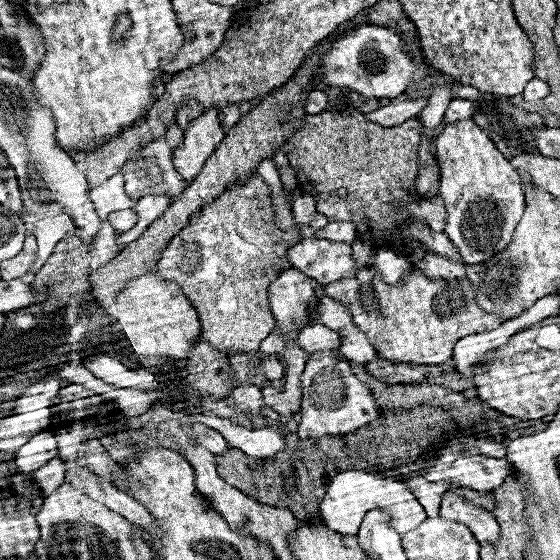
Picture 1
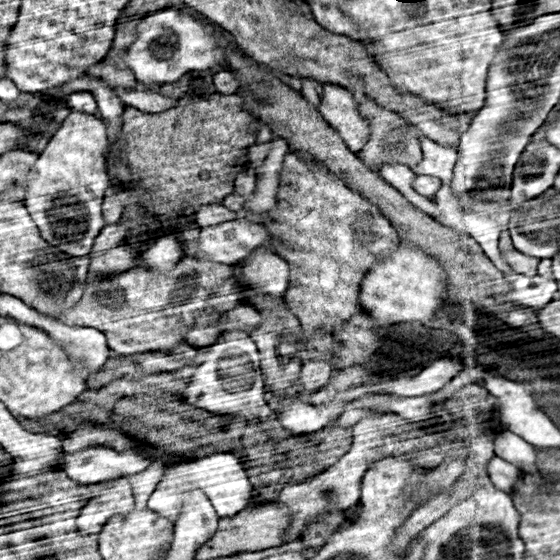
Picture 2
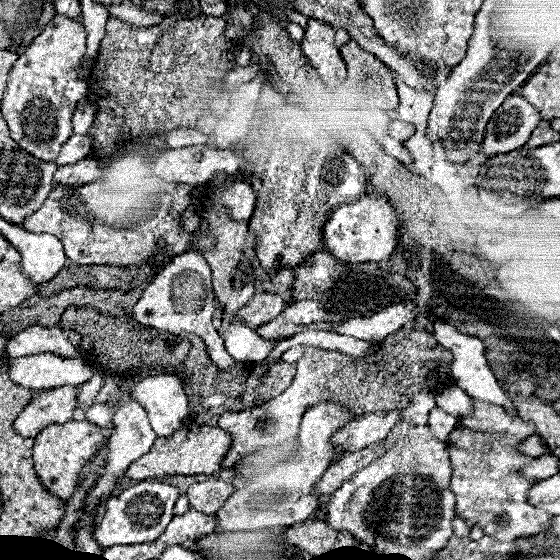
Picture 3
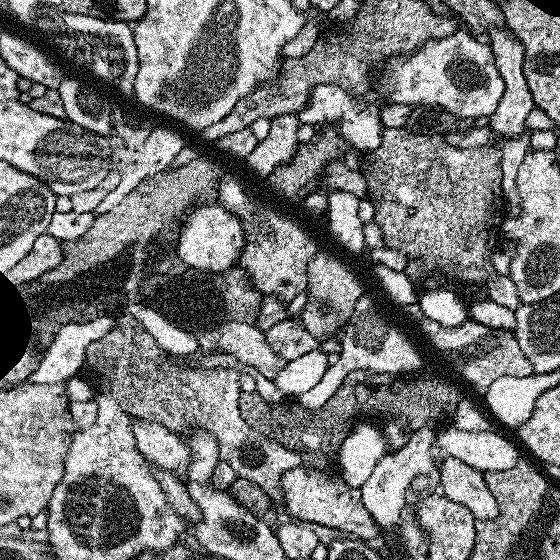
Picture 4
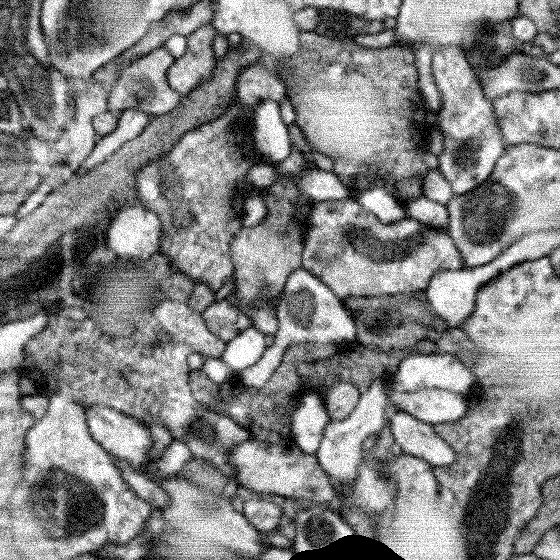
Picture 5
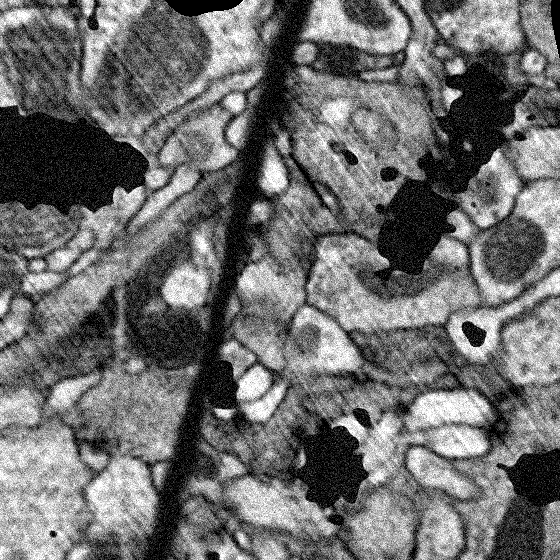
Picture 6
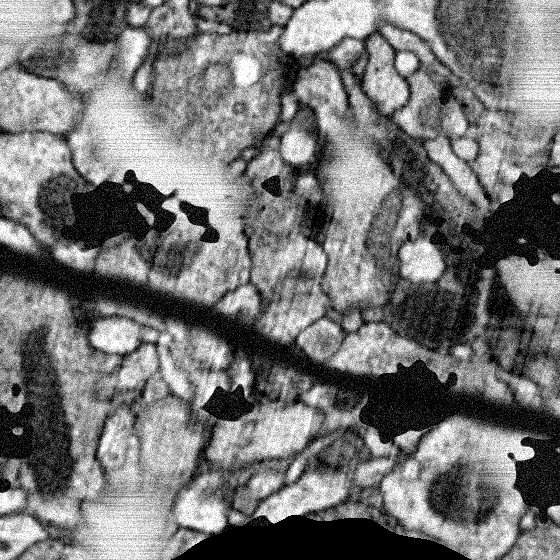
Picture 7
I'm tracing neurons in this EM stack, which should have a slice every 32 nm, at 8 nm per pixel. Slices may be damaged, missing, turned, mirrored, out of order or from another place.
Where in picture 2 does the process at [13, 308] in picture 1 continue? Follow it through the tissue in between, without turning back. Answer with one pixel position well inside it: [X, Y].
[528, 292]

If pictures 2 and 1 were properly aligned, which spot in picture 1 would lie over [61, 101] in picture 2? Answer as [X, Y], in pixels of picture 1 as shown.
[479, 107]

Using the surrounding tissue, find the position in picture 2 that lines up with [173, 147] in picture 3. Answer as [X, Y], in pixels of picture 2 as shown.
[204, 228]

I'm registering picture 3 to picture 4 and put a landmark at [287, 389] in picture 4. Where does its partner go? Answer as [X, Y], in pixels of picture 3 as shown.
[251, 357]

